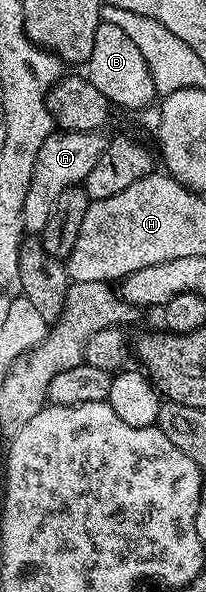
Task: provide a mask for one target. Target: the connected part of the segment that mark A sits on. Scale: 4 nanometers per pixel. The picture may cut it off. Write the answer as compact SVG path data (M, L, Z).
M55 131L39 147L39 155L35 155L35 167L31 171L31 183L27 187L27 195L21 208L21 224L24 232L39 235L43 227L47 227L47 218L51 215L54 204L63 191L80 186L85 176L99 163L99 155L103 155L107 141L101 138L100 132L66 133Z

